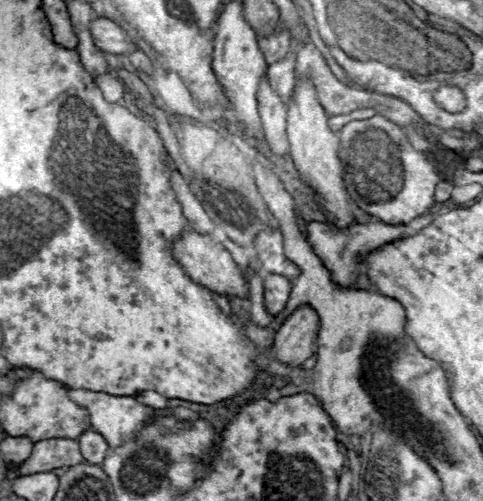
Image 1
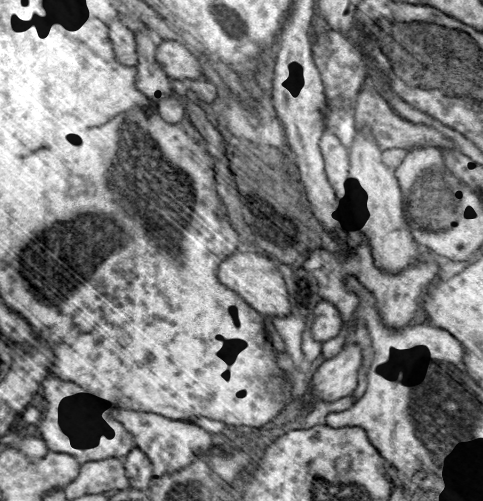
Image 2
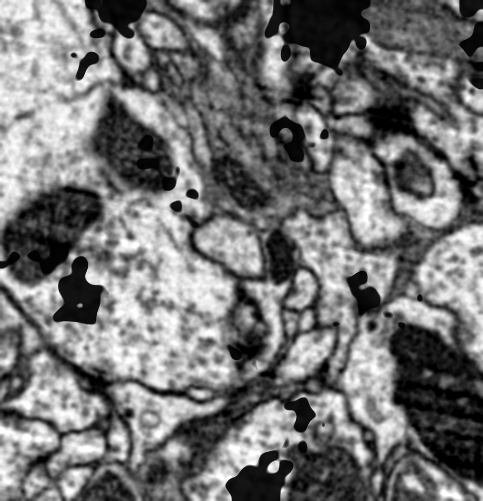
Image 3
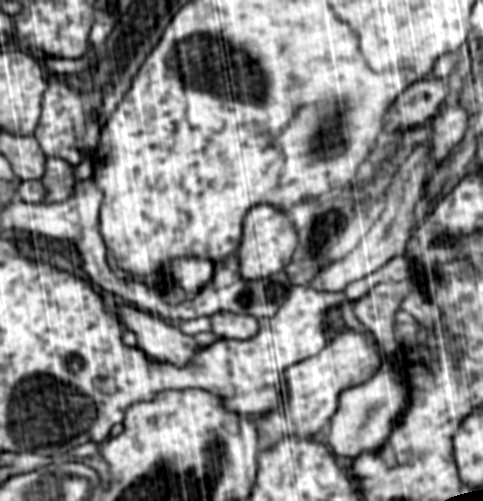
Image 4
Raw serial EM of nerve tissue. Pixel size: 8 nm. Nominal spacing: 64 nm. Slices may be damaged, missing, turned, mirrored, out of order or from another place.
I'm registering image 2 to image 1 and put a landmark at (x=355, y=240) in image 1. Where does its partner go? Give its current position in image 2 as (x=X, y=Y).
(x=408, y=272)

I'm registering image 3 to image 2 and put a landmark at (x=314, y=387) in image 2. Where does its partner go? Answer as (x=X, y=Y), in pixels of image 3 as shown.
(x=295, y=355)

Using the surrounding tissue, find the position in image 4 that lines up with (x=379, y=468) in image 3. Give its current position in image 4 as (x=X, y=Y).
(x=86, y=450)

